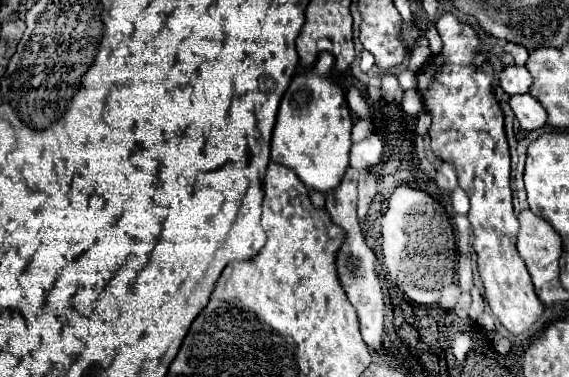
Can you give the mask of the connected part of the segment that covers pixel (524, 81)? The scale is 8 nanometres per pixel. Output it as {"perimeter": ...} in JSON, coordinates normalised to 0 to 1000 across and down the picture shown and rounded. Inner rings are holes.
{"perimeter":[[[891,175],[877,196],[877,223],[880,233],[898,255],[898,249],[923,249],[933,228],[933,196],[923,175]]]}

